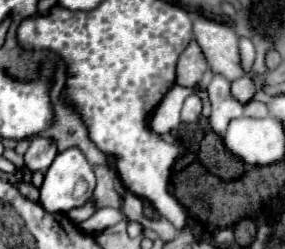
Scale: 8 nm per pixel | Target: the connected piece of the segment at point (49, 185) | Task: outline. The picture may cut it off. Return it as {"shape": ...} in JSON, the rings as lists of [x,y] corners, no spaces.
{"shape":[[[68,148],[60,152],[54,158],[52,166],[48,168],[44,176],[44,184],[40,188],[40,204],[48,212],[70,212],[72,208],[80,208],[90,200],[94,186],[96,186],[94,170],[88,164],[86,156],[78,148]]]}

